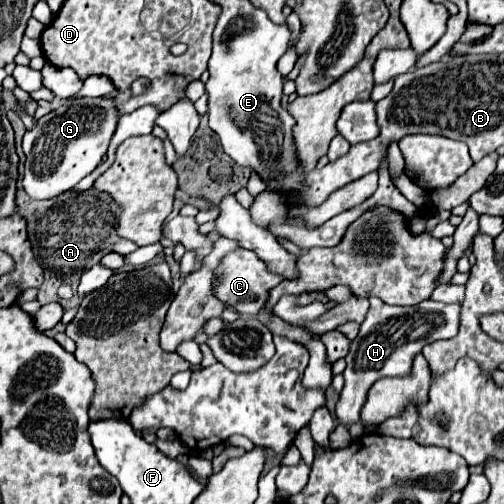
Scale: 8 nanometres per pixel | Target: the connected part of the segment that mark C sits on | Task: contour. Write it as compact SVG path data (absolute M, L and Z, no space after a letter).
M237 249L233 253L227 253L221 263L219 269L215 269L215 297L225 303L227 307L233 307L235 311L239 311L239 315L247 315L247 317L255 317L267 303L267 295L269 291L281 281L283 277L269 273L265 269L265 265L257 259L257 255L253 251L247 249Z

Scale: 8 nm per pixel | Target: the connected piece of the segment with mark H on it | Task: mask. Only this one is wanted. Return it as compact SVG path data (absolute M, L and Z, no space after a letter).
M369 297L369 313L361 325L359 335L351 341L349 355L345 357L345 387L335 407L337 423L351 425L359 421L359 411L365 403L367 391L371 385L381 377L397 377L407 375L411 371L413 357L421 353L421 349L439 339L451 339L457 335L459 329L459 305L447 305L437 301L423 301L413 307L397 307L387 305L377 297Z

